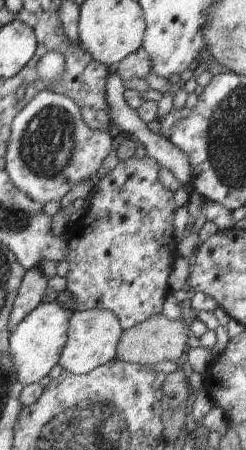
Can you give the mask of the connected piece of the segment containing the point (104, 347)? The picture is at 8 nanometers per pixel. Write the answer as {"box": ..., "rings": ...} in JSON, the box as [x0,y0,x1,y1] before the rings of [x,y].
{"box":[59,309,122,375],"rings":[[[93,309],[73,313],[69,321],[68,341],[61,353],[59,365],[75,375],[85,375],[116,358],[116,348],[122,328],[111,311]]]}

